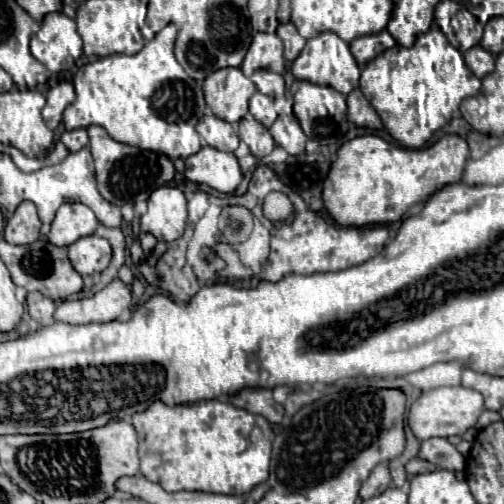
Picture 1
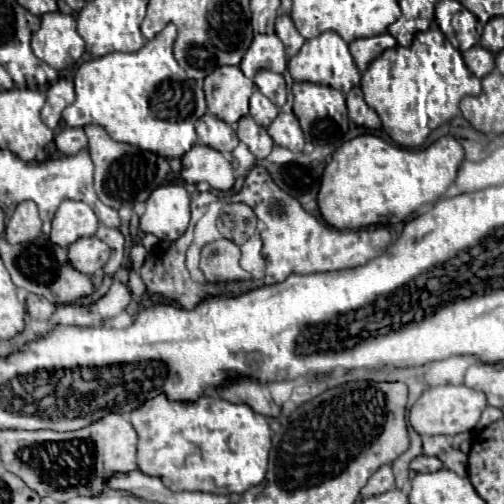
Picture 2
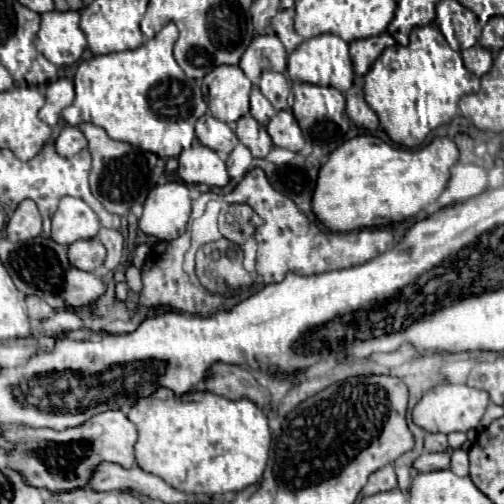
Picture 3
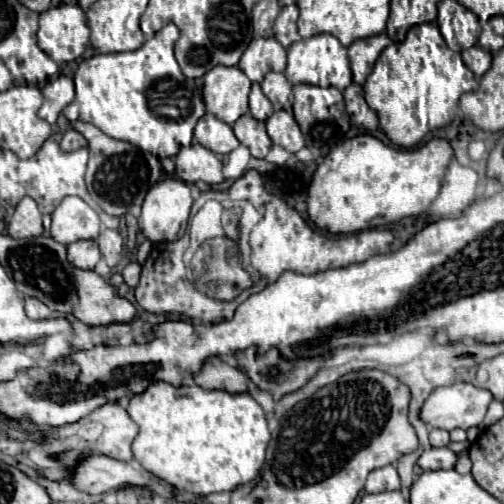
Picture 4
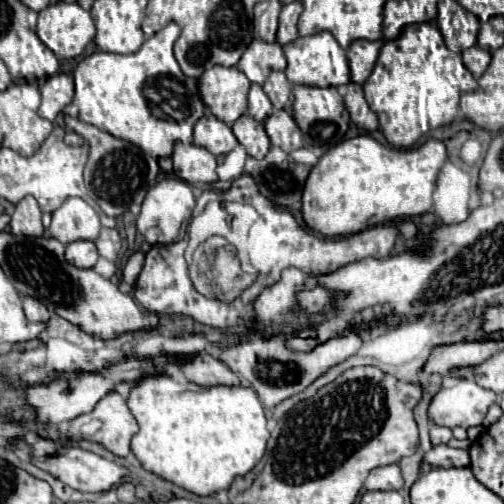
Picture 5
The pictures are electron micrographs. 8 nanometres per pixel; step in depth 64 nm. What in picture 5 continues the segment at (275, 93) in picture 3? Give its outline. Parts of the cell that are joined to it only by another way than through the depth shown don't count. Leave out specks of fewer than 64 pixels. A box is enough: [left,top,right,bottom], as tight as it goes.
[264,72,292,108]

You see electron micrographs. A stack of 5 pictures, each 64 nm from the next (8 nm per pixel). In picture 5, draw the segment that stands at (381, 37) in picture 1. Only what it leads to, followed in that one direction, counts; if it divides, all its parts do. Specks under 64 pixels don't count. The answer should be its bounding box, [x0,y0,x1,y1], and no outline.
[346,40,382,84]

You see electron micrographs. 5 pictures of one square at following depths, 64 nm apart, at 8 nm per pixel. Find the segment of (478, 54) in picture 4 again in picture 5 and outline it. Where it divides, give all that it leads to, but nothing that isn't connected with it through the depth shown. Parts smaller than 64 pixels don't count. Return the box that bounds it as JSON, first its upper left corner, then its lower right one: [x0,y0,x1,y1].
[462,46,490,80]

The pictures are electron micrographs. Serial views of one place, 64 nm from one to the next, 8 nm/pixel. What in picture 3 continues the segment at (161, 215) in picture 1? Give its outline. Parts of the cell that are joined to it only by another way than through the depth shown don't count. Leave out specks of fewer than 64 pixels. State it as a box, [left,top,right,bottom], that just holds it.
[140,182,190,240]

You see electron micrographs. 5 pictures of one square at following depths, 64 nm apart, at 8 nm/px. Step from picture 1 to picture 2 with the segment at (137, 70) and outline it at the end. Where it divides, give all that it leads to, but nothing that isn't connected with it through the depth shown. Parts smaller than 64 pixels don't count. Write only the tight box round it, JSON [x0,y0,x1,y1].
[62,24,206,158]

